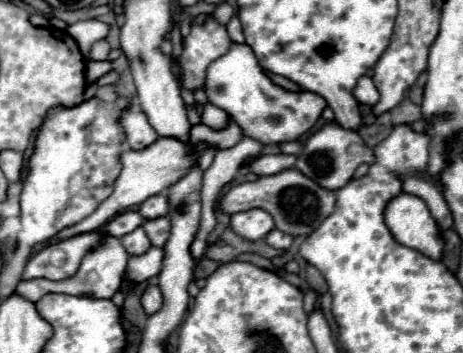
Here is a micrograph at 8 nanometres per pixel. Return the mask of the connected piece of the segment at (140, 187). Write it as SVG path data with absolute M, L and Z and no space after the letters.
M162 137L158 139L156 143L152 143L148 149L144 151L126 151L120 155L120 175L116 177L114 181L114 191L108 199L104 199L98 209L82 219L80 223L76 225L70 225L66 229L62 229L60 233L56 233L52 239L48 241L42 241L42 243L36 243L34 249L32 249L32 255L40 253L42 249L46 249L48 245L52 243L58 243L58 241L64 241L64 239L70 239L74 235L82 235L82 233L90 233L90 231L96 231L96 229L102 229L112 217L124 213L126 209L134 207L134 205L140 205L142 201L146 201L148 197L152 195L158 195L158 193L164 193L164 189L168 189L168 185L172 185L172 181L176 181L176 177L180 177L180 173L184 173L184 165L188 165L188 157L184 157L184 149L180 149L180 141L172 141L168 137Z

